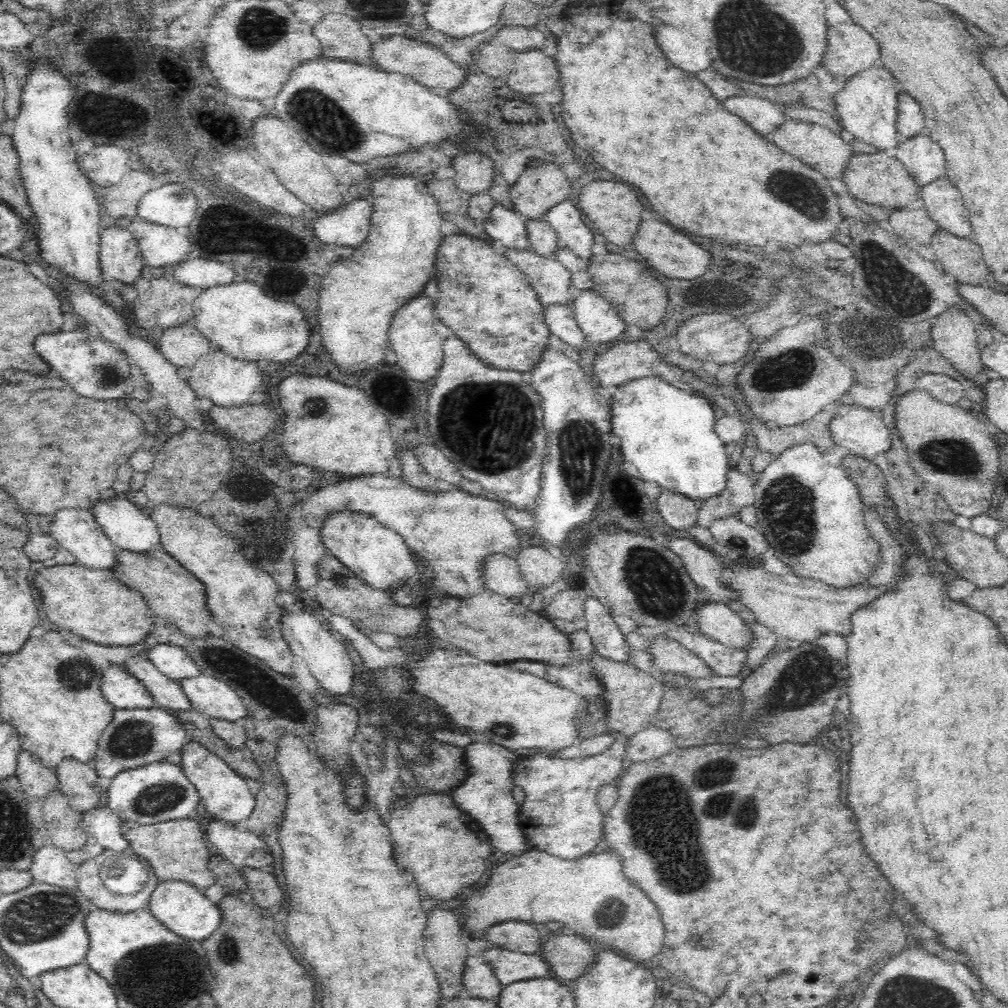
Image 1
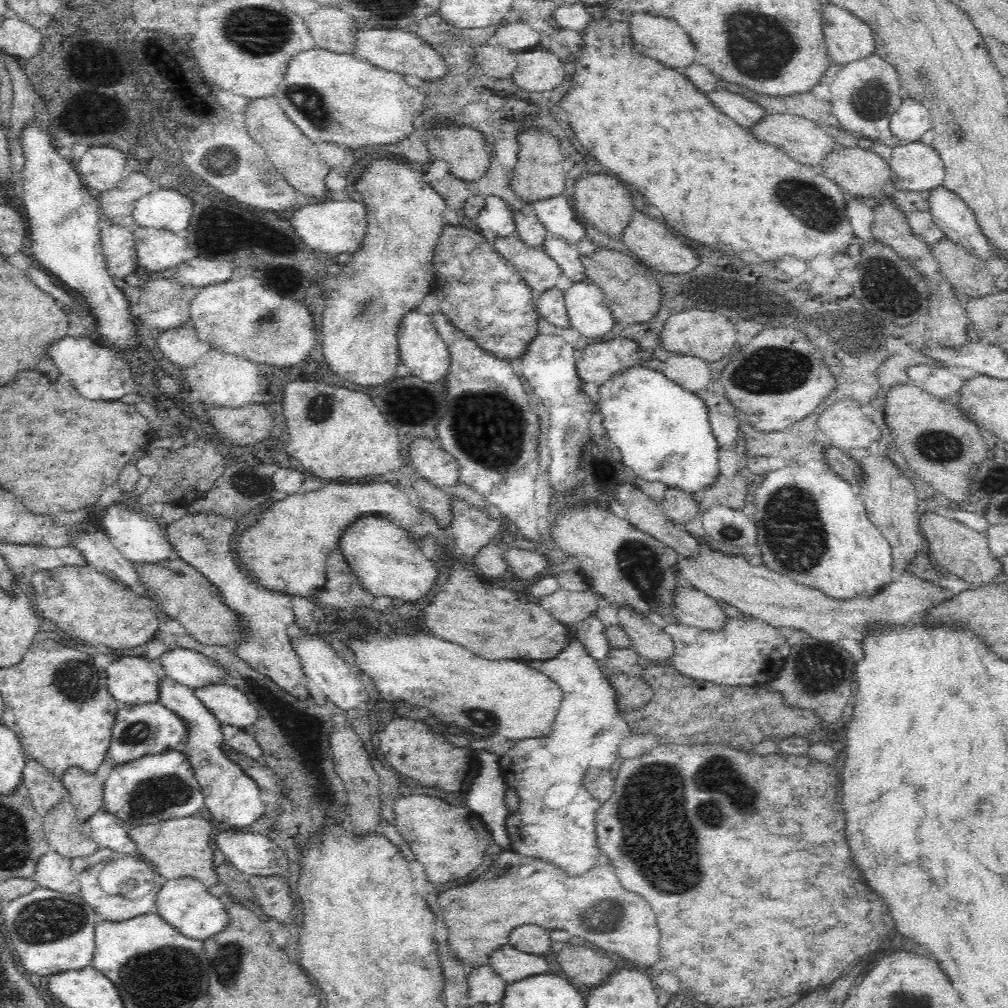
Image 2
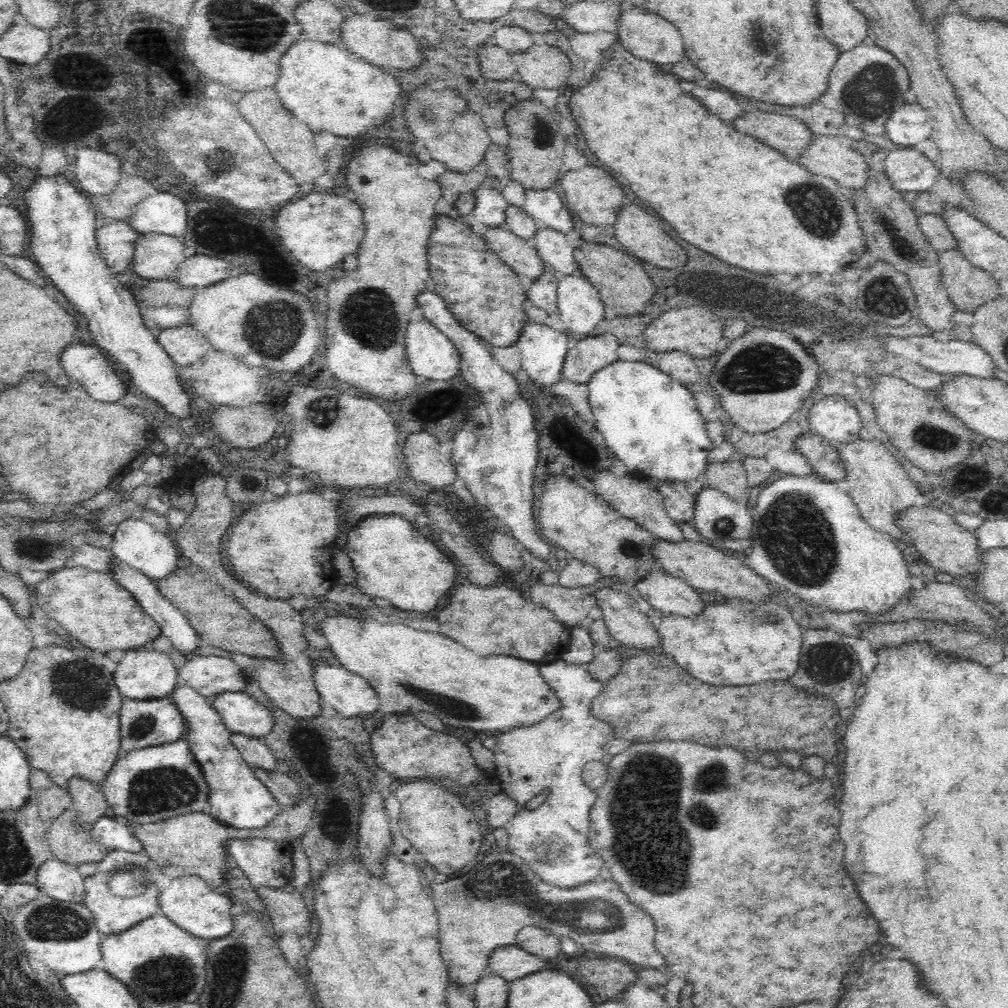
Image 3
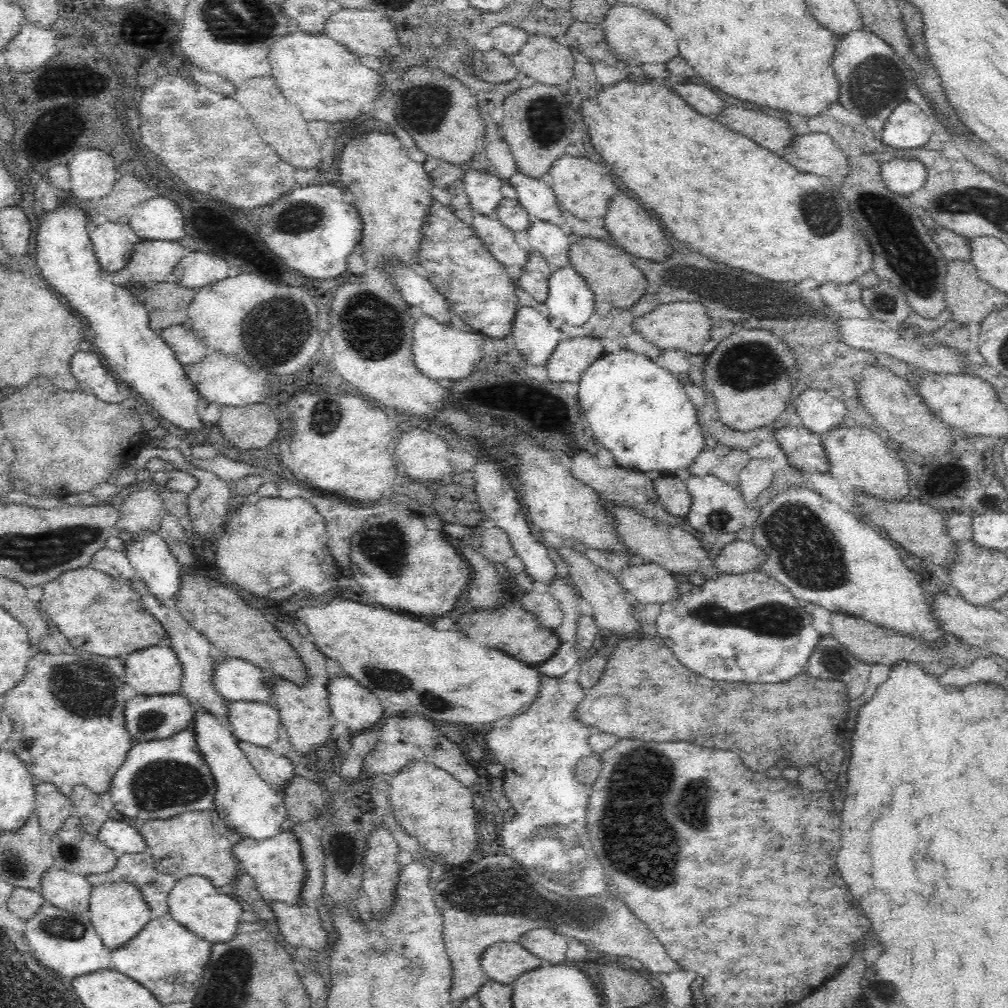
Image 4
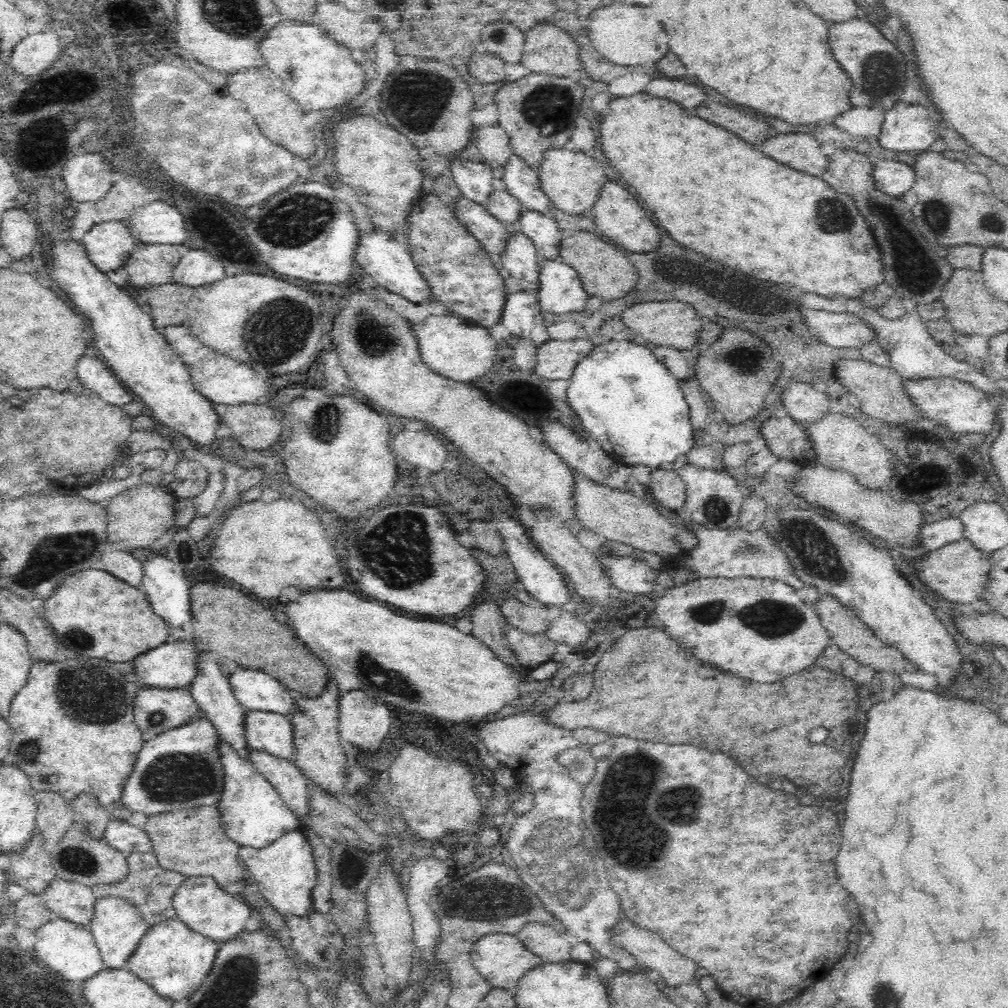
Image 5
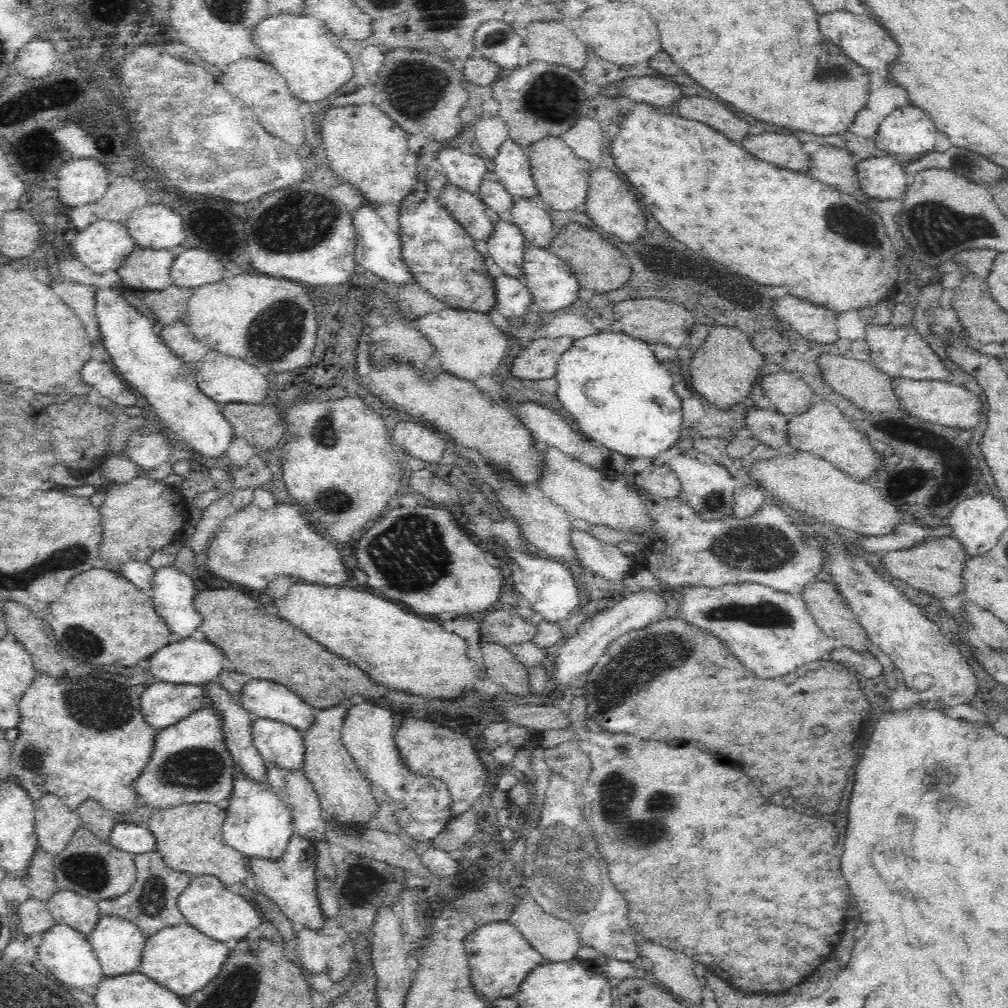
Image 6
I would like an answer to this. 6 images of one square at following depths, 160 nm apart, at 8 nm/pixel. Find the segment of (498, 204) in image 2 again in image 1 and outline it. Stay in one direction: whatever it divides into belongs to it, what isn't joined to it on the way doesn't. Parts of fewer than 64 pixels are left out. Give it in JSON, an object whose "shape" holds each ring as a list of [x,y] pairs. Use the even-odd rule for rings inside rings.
{"shape":[[[496,204],[481,225],[490,238],[500,240],[506,248],[529,248],[524,218],[512,209]]]}

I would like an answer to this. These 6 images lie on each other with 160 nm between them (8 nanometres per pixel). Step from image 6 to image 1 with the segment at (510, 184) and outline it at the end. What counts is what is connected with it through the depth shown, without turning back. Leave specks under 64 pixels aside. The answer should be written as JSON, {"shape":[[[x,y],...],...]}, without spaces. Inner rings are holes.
{"shape":[[[569,200],[553,205],[542,217],[556,231],[557,246],[571,248],[580,258],[589,260],[593,245],[593,232],[586,226]]]}

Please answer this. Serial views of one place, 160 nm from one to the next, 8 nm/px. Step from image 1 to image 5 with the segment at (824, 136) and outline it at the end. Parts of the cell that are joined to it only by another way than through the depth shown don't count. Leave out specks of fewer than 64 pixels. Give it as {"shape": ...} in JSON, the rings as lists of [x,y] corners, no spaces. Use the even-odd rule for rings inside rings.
{"shape":[[[702,102],[700,106],[696,107],[695,112],[696,116],[700,116],[702,120],[708,120],[708,122],[728,130],[750,144],[764,142],[770,136],[766,133],[770,128],[766,118],[762,120],[752,117],[736,108],[724,106],[720,102]]]}

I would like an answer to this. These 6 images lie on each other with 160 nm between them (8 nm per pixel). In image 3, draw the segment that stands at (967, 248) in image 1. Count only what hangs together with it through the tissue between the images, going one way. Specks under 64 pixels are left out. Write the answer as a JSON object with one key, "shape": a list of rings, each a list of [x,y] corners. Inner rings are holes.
{"shape":[[[959,249],[938,252],[942,280],[955,310],[973,314],[984,304],[1000,298],[1000,286],[986,271],[972,266]]]}

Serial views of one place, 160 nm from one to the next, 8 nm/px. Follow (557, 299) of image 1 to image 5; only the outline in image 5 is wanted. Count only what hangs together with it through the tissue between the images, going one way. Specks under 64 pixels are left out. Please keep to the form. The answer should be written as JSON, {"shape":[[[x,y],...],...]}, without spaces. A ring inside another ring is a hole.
{"shape":[[[464,195],[453,200],[455,217],[467,228],[486,251],[494,264],[501,262],[501,250],[510,236],[506,224],[489,214],[482,203],[466,198]]]}

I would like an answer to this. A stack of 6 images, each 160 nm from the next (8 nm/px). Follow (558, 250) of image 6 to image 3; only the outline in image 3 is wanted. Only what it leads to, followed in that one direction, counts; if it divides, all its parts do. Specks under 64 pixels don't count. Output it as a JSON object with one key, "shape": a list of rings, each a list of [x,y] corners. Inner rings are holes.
{"shape":[[[584,243],[575,249],[575,261],[579,273],[596,288],[603,304],[614,308],[618,316],[640,314],[654,294],[654,284],[644,272],[642,261],[624,250],[604,243]]]}

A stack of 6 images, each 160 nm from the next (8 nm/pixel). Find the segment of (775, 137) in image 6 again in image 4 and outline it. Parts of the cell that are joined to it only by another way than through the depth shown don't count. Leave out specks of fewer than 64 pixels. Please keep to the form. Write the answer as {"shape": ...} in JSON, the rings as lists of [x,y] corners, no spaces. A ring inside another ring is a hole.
{"shape":[[[812,132],[812,134],[804,134],[804,136],[795,136],[794,140],[778,153],[786,162],[795,166],[800,172],[826,177],[833,182],[842,180],[847,176],[848,167],[846,153],[836,147],[828,134]]]}

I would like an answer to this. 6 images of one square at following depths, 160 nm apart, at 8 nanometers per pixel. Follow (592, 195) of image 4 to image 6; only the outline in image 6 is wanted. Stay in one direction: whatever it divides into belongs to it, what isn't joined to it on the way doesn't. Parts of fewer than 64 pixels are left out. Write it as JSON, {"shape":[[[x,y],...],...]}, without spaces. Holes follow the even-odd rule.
{"shape":[[[548,136],[526,146],[531,175],[538,191],[538,197],[550,209],[577,210],[586,200],[588,177],[595,165],[576,156],[576,153],[558,136]]]}

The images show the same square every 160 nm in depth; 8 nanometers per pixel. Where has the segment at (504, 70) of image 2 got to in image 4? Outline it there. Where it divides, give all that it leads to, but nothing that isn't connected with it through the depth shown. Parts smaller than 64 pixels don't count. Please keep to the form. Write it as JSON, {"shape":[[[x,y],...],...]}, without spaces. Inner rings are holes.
{"shape":[[[499,50],[475,52],[473,54],[473,75],[484,83],[500,84],[514,81],[518,70],[512,65],[511,59],[506,58]]]}

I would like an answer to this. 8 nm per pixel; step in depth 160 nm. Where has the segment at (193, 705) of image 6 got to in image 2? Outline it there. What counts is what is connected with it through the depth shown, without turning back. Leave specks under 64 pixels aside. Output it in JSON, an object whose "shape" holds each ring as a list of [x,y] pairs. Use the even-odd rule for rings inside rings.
{"shape":[[[153,702],[120,705],[112,730],[112,744],[110,744],[110,750],[108,750],[107,759],[104,762],[105,770],[114,764],[127,763],[144,755],[163,753],[170,749],[182,747],[185,739],[186,726],[184,725],[184,719],[174,711],[168,709],[168,707],[165,707],[162,703]]]}

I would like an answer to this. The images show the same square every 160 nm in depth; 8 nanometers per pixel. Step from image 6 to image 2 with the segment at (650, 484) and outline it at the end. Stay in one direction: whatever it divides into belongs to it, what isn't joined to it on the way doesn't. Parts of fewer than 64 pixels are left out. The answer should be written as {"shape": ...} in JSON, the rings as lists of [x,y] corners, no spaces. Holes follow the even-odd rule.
{"shape":[[[668,487],[660,503],[665,515],[677,525],[684,526],[699,514],[699,506],[692,493],[678,487]]]}

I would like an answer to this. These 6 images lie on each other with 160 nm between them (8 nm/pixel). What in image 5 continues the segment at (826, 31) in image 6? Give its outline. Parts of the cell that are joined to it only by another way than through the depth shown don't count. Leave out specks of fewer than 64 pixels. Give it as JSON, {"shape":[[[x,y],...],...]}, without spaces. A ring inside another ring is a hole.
{"shape":[[[858,15],[850,20],[831,23],[828,29],[828,40],[836,60],[854,82],[851,102],[855,108],[876,106],[888,110],[892,105],[900,102],[900,94],[904,92],[903,88],[907,82],[904,56],[894,43],[879,32],[877,26]]]}

